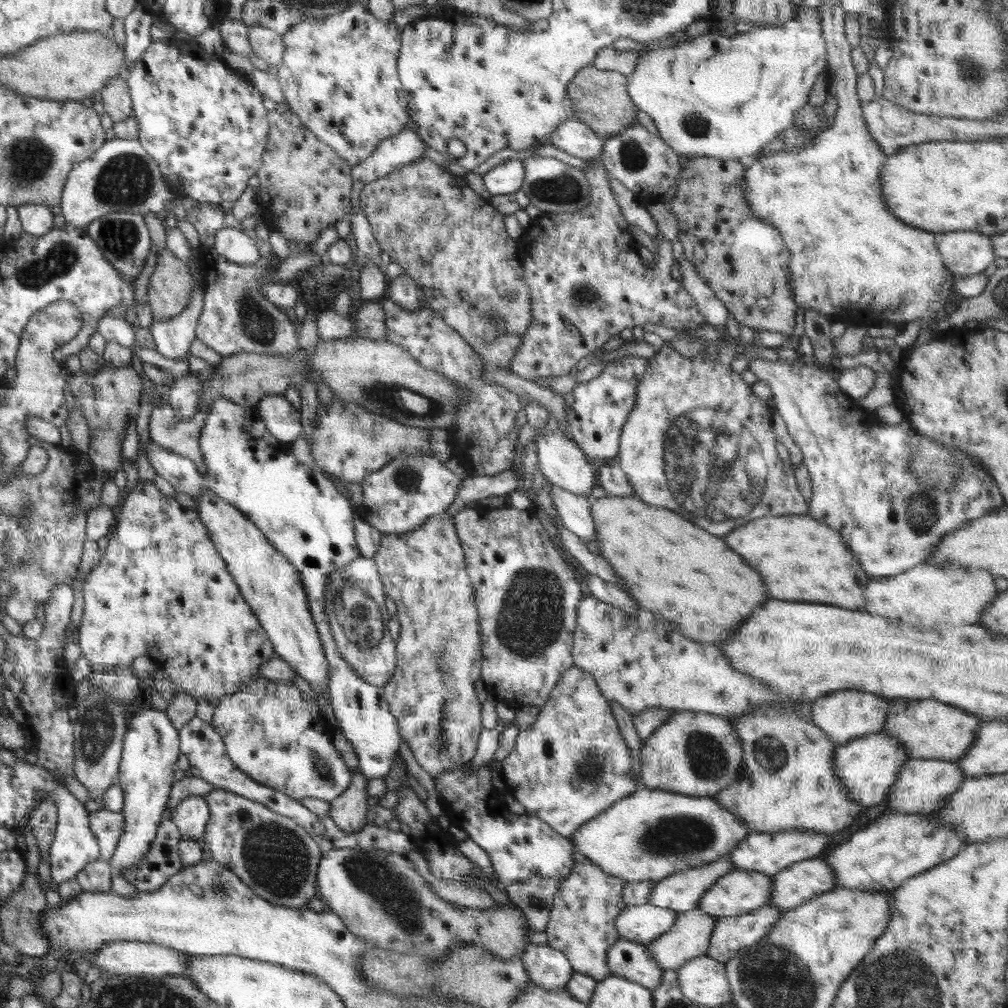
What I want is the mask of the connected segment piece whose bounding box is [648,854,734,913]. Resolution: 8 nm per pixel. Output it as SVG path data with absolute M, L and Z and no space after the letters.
M729 854L713 863L692 867L659 880L651 890L648 902L678 913L697 908L701 896L726 873L734 870Z

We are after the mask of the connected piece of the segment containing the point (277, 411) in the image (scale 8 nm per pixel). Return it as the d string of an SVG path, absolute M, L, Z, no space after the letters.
M282 395L262 398L256 409L267 431L284 445L302 434L303 426L300 426L300 420L292 416L295 408L287 398L282 398Z

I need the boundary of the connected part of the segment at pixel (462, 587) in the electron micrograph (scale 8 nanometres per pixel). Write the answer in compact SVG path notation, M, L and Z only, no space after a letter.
M446 510L440 514L432 515L430 518L426 518L425 524L422 524L422 527L416 528L414 531L404 534L381 535L380 544L380 548L378 548L372 559L377 564L377 571L383 584L384 593L396 604L396 618L400 622L400 633L398 641L395 642L396 670L391 679L383 686L385 697L389 701L390 711L397 717L402 741L409 744L408 748L412 750L414 760L428 774L437 777L438 775L445 774L446 771L454 770L454 766L468 764L472 760L474 752L476 752L476 744L478 744L478 734L482 730L482 726L480 726L480 702L478 702L479 698L476 698L476 692L474 692L474 682L480 678L480 664L478 662L480 662L480 658L483 655L479 616L476 603L474 603L474 587L466 572L466 566L464 566L464 551L457 535L456 525Z

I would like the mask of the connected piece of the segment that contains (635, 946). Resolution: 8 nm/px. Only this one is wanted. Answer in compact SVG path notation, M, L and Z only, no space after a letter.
M625 939L610 946L606 965L612 975L626 978L651 990L662 983L664 976L660 965L652 959L648 946Z

